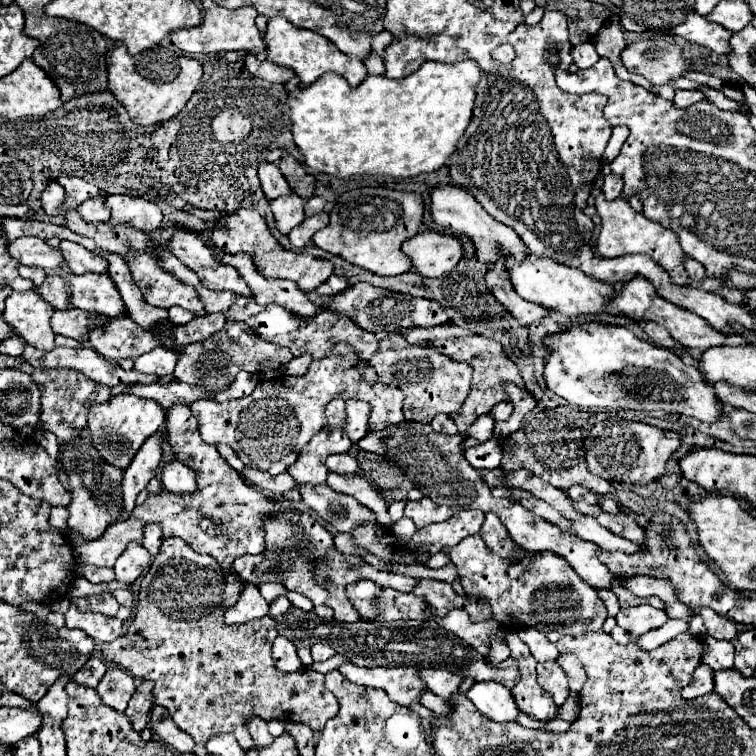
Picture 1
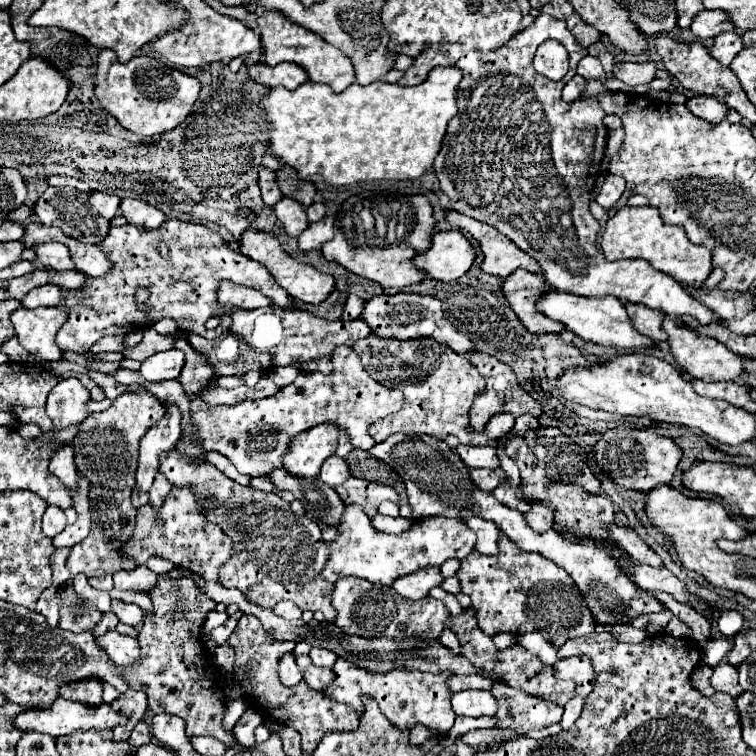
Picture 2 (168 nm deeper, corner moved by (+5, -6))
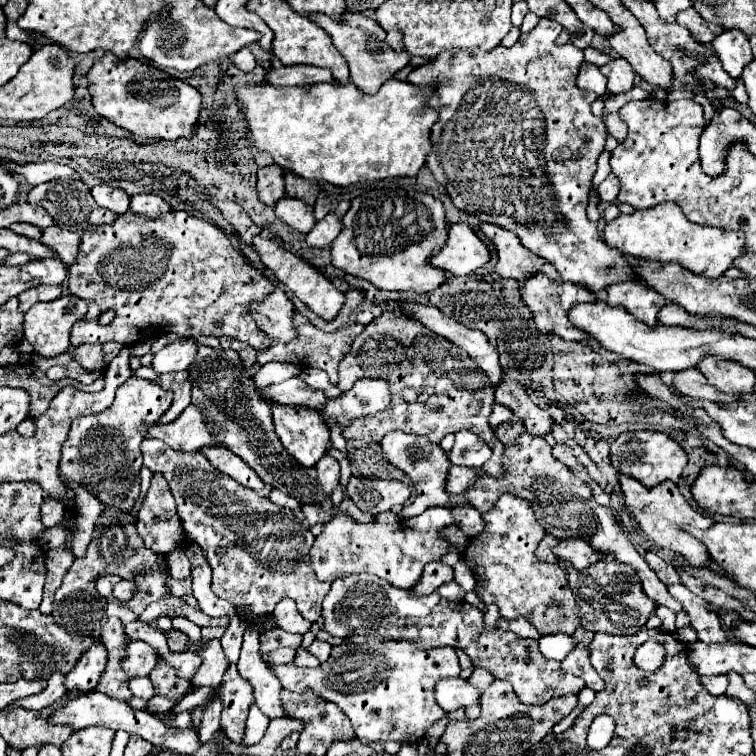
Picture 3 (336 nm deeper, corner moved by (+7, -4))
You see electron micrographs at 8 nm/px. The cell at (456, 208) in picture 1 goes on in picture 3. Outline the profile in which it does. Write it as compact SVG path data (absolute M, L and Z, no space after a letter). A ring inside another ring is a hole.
M480 224L482 232L496 244L498 250L498 264L494 272L502 278L514 278L514 280L526 280L532 274L546 274L552 280L560 280L560 274L552 264L548 264L544 258L536 256L528 248L524 248L514 232L508 232L504 228L496 228L496 224Z

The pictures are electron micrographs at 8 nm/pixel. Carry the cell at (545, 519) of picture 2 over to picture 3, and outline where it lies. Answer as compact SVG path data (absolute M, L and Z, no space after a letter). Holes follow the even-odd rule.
M502 494L494 508L482 518L486 522L484 532L476 536L464 552L464 562L474 576L484 578L484 588L476 588L482 602L496 604L500 616L506 620L524 616L540 634L574 634L580 626L580 618L574 594L568 590L566 572L560 564L546 564L534 556L534 550L546 532L536 522L530 504L522 498Z

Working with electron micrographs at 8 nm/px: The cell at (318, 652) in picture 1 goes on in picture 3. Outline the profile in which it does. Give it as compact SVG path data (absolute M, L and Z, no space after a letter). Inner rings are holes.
M314 640L312 644L310 644L310 648L308 648L320 662L324 662L324 660L328 660L328 656L330 656L330 650L332 650L332 646L328 644L328 642L320 642L320 640Z

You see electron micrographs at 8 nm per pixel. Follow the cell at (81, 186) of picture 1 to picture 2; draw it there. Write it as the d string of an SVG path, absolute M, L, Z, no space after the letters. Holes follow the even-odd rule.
M49 176L47 178L48 178L49 186L72 187L80 192L90 192L90 188L88 188L88 184L84 184L84 182L80 182L80 180L76 180L76 178L70 178L65 176Z

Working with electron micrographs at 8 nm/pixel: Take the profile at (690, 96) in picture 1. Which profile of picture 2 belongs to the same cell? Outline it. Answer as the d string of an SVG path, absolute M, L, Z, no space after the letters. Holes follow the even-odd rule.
M704 94L688 98L686 108L688 108L694 116L698 116L698 118L702 118L702 120L708 120L708 122L712 122L712 124L722 122L724 116L726 116L726 112L728 112L728 106L726 106L726 104L718 102L714 96L704 96Z

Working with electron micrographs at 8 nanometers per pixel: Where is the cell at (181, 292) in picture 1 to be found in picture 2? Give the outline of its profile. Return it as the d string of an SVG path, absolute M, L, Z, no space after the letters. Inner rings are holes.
M166 220L156 230L126 224L120 228L110 228L100 246L102 252L110 258L112 270L108 276L90 278L84 290L68 292L68 320L58 330L58 336L54 336L62 352L88 352L94 342L108 334L128 334L130 330L142 330L166 316L180 322L180 330L194 332L206 338L216 338L224 332L230 332L228 318L220 320L220 326L216 330L204 328L208 318L226 316L216 300L220 280L230 280L234 284L260 290L272 300L272 304L280 308L294 308L292 298L282 286L278 286L266 266L228 248L218 232L202 224ZM138 286L150 290L150 298L144 304L136 302L134 298L134 290Z

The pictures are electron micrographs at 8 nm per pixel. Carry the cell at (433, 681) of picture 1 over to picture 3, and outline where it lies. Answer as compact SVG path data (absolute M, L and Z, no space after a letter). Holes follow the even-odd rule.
M474 668L474 672L472 672L472 676L468 678L468 682L482 692L482 690L486 690L486 688L494 682L494 676L492 676L488 670L484 670L484 668Z

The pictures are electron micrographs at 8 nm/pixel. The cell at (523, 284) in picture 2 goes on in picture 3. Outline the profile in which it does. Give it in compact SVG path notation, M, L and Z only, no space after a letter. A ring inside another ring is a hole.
M534 274L524 282L524 288L520 290L524 302L530 306L530 310L534 312L534 320L540 332L548 332L548 334L558 334L564 340L574 340L580 342L584 338L588 338L588 334L576 326L570 324L568 320L568 312L572 308L572 304L580 304L580 302L590 302L596 300L594 292L588 292L588 288L578 288L578 284L568 284L568 282L554 282L544 274Z

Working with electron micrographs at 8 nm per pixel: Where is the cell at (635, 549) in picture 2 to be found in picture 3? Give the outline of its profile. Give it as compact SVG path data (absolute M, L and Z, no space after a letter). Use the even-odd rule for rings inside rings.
M648 552L644 558L646 558L646 562L650 564L650 568L658 574L658 578L660 578L666 586L676 584L676 582L682 582L680 576L678 576L678 572L676 572L676 568L674 568L672 564L668 564L666 560L658 558L654 552Z

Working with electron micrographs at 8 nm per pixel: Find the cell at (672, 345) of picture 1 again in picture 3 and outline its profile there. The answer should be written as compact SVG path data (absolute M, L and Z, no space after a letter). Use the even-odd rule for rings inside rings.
M612 284L612 288L606 290L608 304L618 304L626 308L632 316L636 316L640 322L648 326L656 326L658 312L666 304L666 298L658 292L646 288L644 284Z

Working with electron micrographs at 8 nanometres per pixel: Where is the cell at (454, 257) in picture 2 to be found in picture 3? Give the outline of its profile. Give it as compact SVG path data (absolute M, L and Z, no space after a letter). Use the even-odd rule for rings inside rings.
M466 222L452 224L446 246L436 256L432 256L432 264L452 276L470 274L482 268L488 260L488 246L476 236L476 232Z

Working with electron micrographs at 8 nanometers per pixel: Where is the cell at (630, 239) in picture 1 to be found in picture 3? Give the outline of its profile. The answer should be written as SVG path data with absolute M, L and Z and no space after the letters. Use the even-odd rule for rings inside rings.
M664 202L650 210L636 210L634 214L620 214L604 226L604 240L626 256L650 258L658 262L678 262L686 270L704 274L708 278L720 278L732 266L732 262L746 252L744 232L692 224L674 202Z

